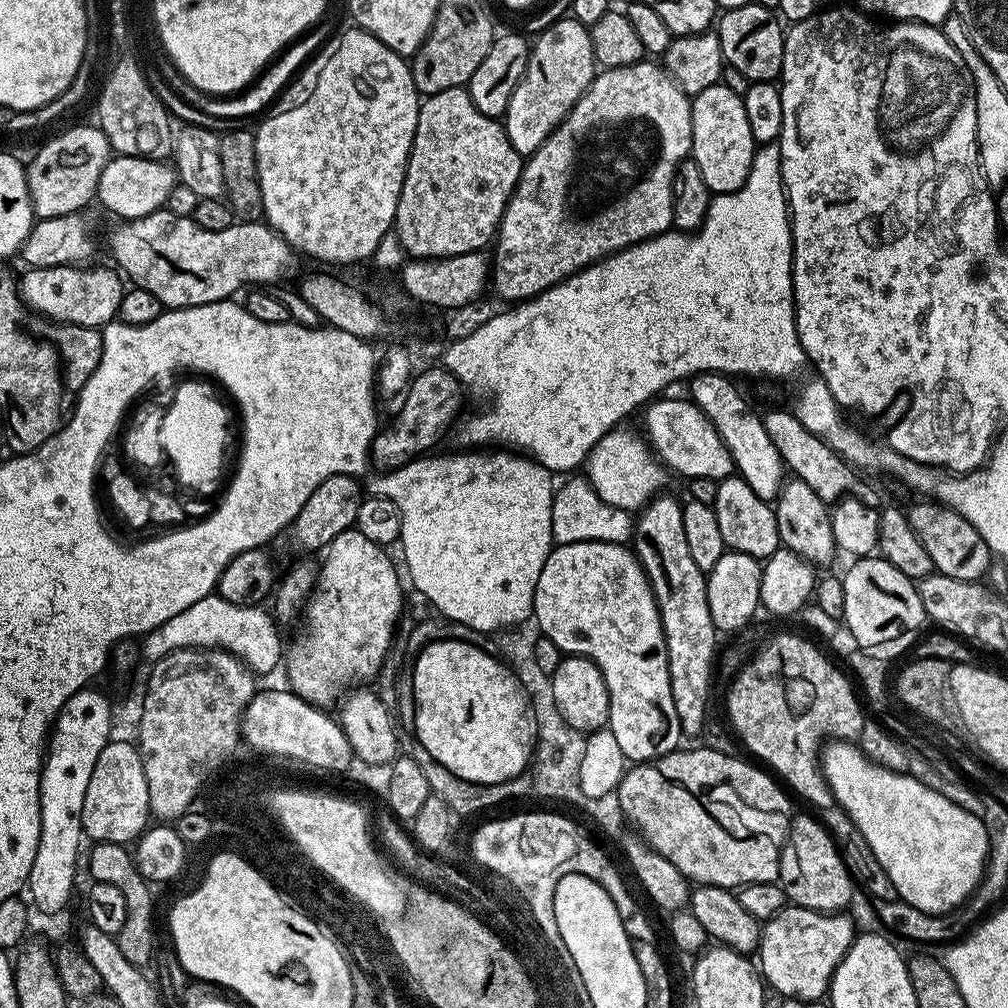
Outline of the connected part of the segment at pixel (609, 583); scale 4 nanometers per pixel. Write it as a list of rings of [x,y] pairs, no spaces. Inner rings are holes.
[[[574,541],[555,545],[546,558],[546,566],[542,566],[542,574],[538,574],[532,616],[543,639],[554,642],[554,646],[565,653],[593,660],[598,670],[602,670],[602,678],[610,694],[606,728],[613,732],[625,761],[656,760],[681,747],[682,733],[678,710],[674,710],[674,694],[670,694],[670,670],[660,611],[644,568],[631,547],[606,541]]]

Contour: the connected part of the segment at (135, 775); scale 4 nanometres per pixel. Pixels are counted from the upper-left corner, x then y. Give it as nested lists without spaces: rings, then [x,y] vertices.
[[[113,739],[98,756],[82,803],[81,826],[89,841],[101,844],[114,842],[131,845],[150,824],[148,803],[150,790],[146,790],[146,774],[142,770],[140,749],[135,743]]]

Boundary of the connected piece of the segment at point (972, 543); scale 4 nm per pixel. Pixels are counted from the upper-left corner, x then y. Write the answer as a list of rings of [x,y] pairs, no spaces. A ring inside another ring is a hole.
[[[924,498],[921,504],[907,509],[906,515],[910,522],[910,530],[918,534],[918,542],[930,554],[933,569],[946,578],[958,578],[962,582],[980,582],[985,579],[988,569],[994,562],[992,551],[986,546],[982,534],[970,526],[970,522],[962,514],[946,504],[932,498]]]

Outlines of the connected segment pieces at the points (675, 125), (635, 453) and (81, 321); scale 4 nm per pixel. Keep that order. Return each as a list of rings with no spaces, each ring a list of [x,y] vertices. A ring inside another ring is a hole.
[[[645,58],[639,60],[637,64],[630,66],[622,66],[621,68],[606,68],[597,71],[596,77],[590,82],[588,89],[582,94],[582,98],[578,98],[578,102],[568,112],[567,118],[557,126],[553,132],[546,138],[546,142],[542,142],[542,146],[537,150],[533,156],[527,157],[524,160],[524,169],[520,172],[520,177],[516,183],[516,189],[512,191],[510,202],[506,206],[506,210],[500,219],[500,226],[498,235],[494,240],[494,249],[496,248],[496,257],[493,255],[490,260],[490,288],[497,292],[502,299],[508,300],[504,302],[523,302],[531,300],[533,296],[537,296],[539,292],[545,292],[547,288],[552,288],[556,284],[560,284],[567,276],[572,276],[576,272],[580,272],[583,268],[588,268],[592,264],[597,264],[606,256],[613,256],[614,253],[622,251],[624,248],[629,248],[631,244],[640,244],[644,240],[649,240],[652,236],[658,236],[662,232],[667,232],[672,228],[672,183],[676,177],[676,167],[684,160],[689,159],[692,151],[692,102],[687,94],[676,85],[676,80],[667,68],[661,66],[659,63],[653,62],[651,59]]]
[[[628,426],[613,428],[596,443],[588,455],[587,468],[586,479],[600,495],[602,502],[631,514],[643,509],[663,489],[660,487],[663,486],[664,474],[666,475],[664,464],[657,459],[647,439],[641,433],[639,436],[638,433],[631,432]]]
[[[74,264],[50,266],[49,268],[31,268],[27,269],[25,276],[22,275],[18,280],[20,295],[24,297],[25,304],[33,312],[47,318],[57,325],[77,324],[80,330],[92,330],[88,328],[103,329],[104,325],[113,323],[117,319],[120,303],[124,298],[126,291],[125,281],[121,273],[115,267],[92,268],[93,266],[77,266]]]

